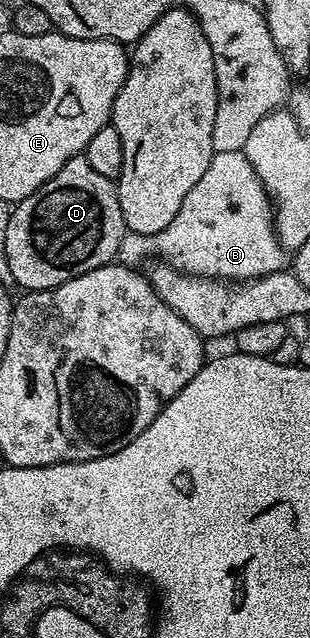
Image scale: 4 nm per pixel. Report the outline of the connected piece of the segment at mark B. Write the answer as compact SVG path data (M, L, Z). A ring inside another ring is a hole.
M244 151L216 152L209 162L209 170L205 170L205 175L198 180L197 186L193 186L193 190L185 194L181 210L177 210L173 222L169 222L165 230L158 234L137 234L128 231L123 233L118 255L122 263L139 266L142 260L150 261L155 258L150 256L158 257L162 263L173 266L179 272L188 272L190 276L209 276L228 282L255 280L259 276L284 271L286 264L283 263L286 260L288 263L289 256L279 244L278 234L275 232L272 198Z

